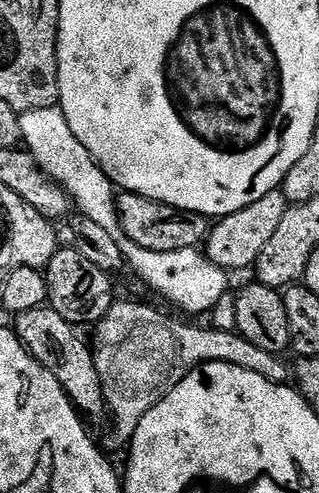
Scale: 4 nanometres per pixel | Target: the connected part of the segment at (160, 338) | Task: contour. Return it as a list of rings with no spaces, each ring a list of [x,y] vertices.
[[[113,302],[94,330],[96,367],[104,383],[107,414],[124,437],[131,437],[138,429],[138,421],[156,406],[162,392],[173,382],[176,366],[192,369],[208,361],[212,355],[236,355],[236,351],[244,351],[244,347],[236,347],[232,339],[224,339],[227,331],[203,331],[188,323],[175,323],[148,303]]]

